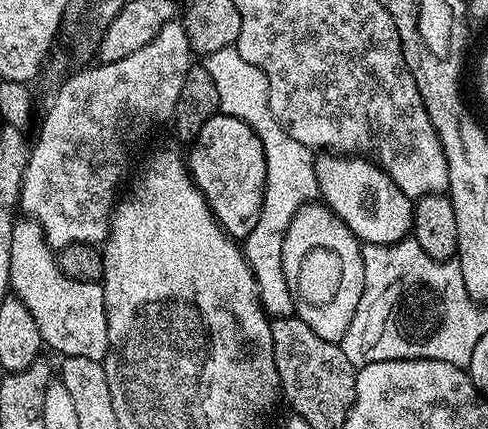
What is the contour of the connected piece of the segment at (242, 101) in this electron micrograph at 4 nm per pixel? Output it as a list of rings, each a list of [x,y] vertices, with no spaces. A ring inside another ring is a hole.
[[[230,46],[207,55],[202,64],[210,72],[214,88],[218,88],[219,113],[229,114],[250,124],[250,128],[254,128],[258,140],[262,142],[262,152],[266,160],[266,188],[262,212],[258,216],[258,224],[254,224],[254,232],[250,232],[250,236],[243,239],[242,249],[245,260],[254,272],[265,314],[276,316],[281,313],[280,294],[282,298],[286,290],[282,272],[282,240],[284,233],[290,228],[290,220],[294,220],[300,207],[305,205],[306,200],[311,199],[308,197],[317,193],[314,172],[316,160],[313,151],[285,132],[282,124],[278,124],[274,112],[270,112],[270,88],[262,68],[254,68],[250,60],[242,60],[238,51]]]

